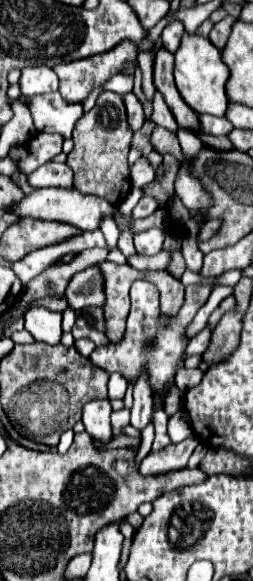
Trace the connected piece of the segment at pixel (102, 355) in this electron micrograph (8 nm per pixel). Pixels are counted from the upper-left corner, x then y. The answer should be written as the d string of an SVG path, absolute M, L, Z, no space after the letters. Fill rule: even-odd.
M138 280L132 284L130 290L130 298L132 298L132 308L128 314L128 328L126 334L120 342L116 344L108 344L108 346L98 346L92 354L90 360L94 364L98 364L100 368L104 368L108 374L118 372L122 374L130 384L136 382L136 378L142 372L148 372L150 378L150 388L154 394L158 394L164 388L172 388L174 386L174 376L176 372L184 366L184 356L186 356L186 346L188 340L186 338L186 328L190 326L190 322L194 320L196 312L206 304L210 292L214 288L206 286L206 284L196 284L196 286L187 286L185 288L186 298L184 298L184 326L174 326L174 318L168 320L166 324L160 322L160 306L158 306L158 288L154 288L154 284Z

